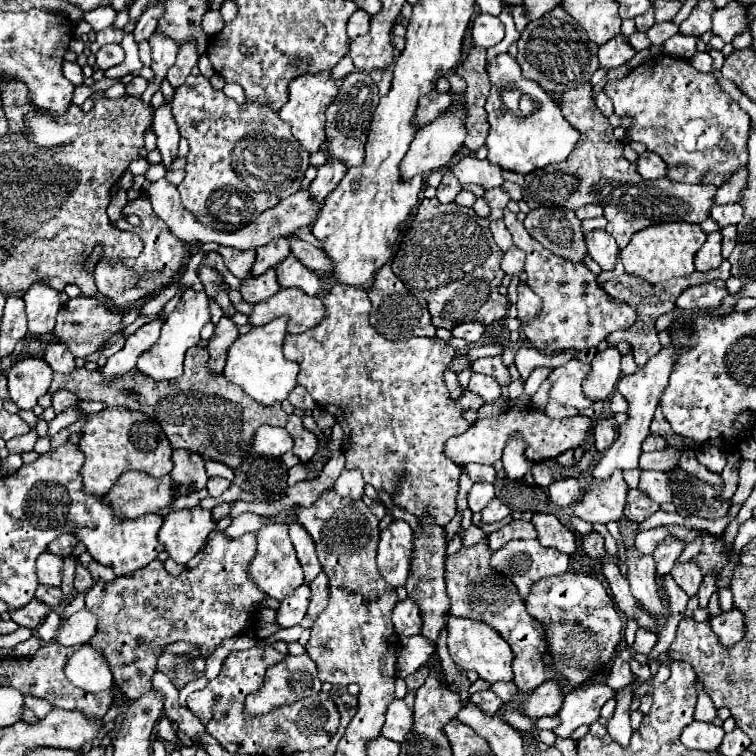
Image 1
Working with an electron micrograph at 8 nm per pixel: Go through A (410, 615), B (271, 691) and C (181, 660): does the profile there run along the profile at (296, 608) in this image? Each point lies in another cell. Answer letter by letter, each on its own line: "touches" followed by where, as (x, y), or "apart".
A: apart
B: apart
C: apart

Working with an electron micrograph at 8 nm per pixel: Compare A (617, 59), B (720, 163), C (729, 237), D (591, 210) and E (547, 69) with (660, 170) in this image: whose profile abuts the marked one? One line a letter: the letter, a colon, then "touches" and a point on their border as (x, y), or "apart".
A: apart
B: touches (662, 159)
C: apart
D: apart
E: apart

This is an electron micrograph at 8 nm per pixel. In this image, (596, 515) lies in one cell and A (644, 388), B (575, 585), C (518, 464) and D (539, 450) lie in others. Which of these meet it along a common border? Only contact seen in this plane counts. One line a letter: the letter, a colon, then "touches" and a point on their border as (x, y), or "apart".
A: touches (607, 479)
B: apart
C: apart
D: apart

